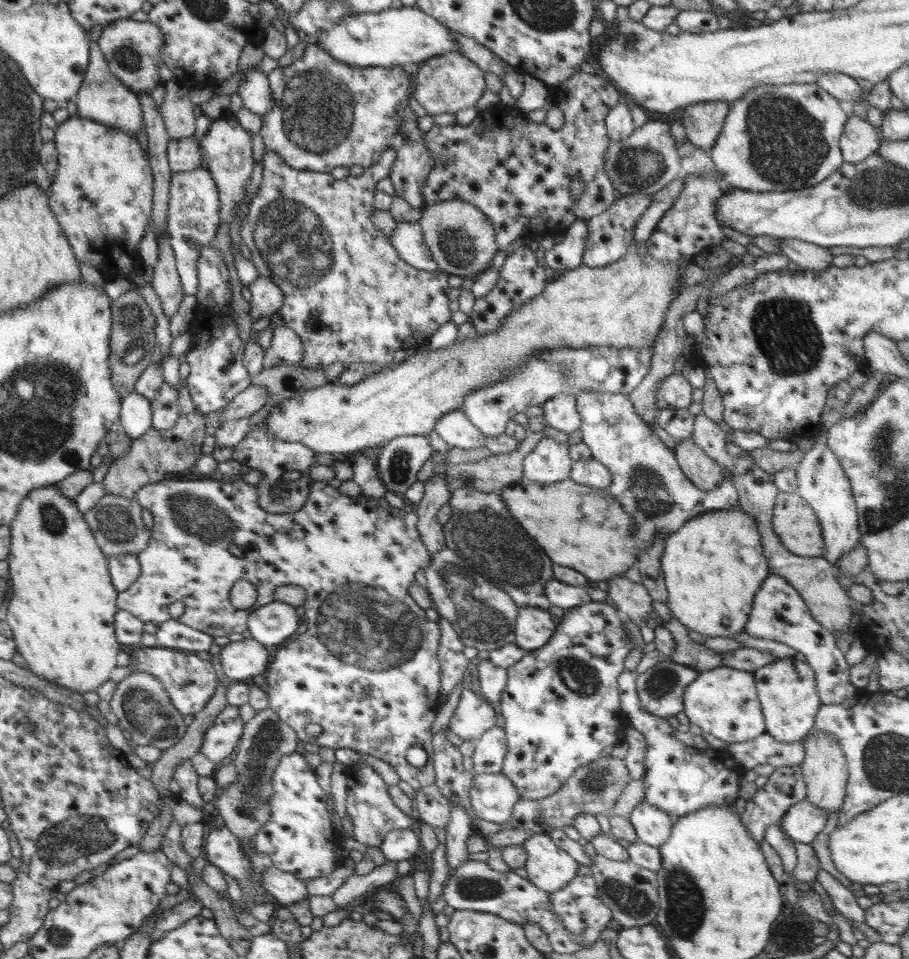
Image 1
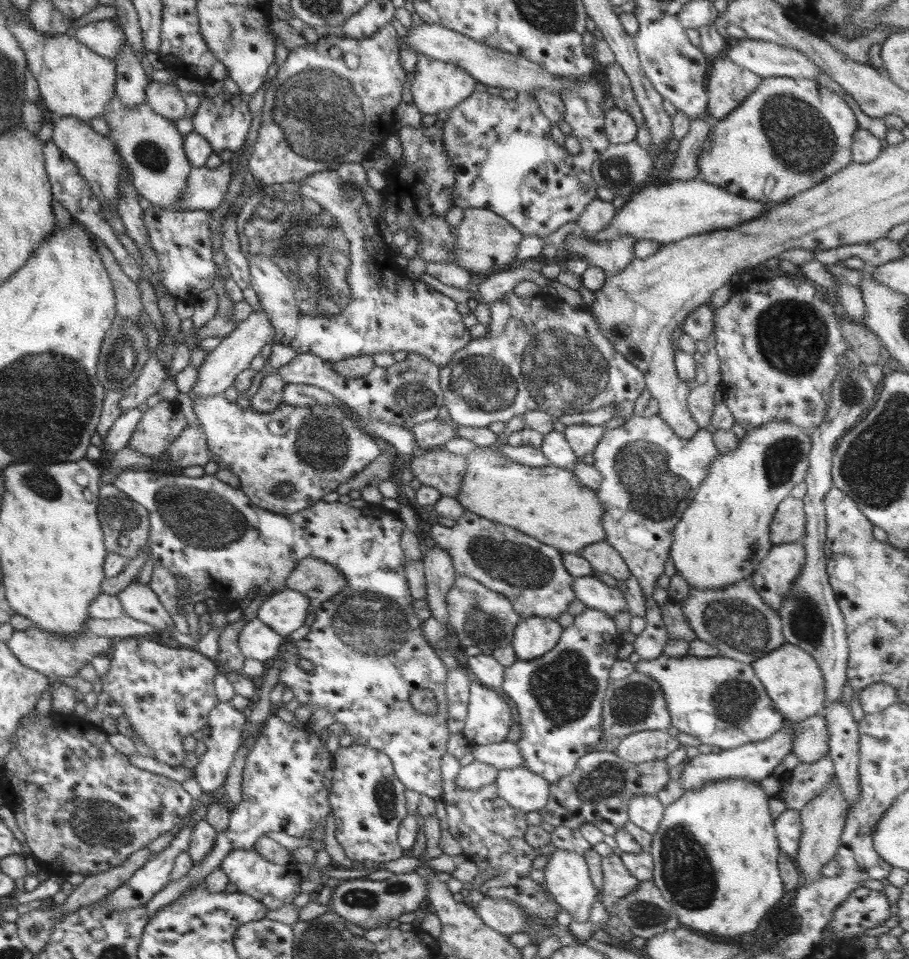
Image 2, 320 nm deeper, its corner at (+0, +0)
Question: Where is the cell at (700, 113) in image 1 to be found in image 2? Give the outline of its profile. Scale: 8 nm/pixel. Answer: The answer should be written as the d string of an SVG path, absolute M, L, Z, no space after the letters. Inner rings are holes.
M721 55L710 65L707 77L707 110L714 120L730 114L751 92L758 88L762 77L734 64Z

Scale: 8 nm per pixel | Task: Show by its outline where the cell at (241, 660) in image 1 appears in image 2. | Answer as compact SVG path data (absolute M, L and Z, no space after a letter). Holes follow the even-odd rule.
M258 617L248 621L238 634L238 648L242 652L244 658L253 658L260 662L266 662L270 658L278 659L280 656L280 647L284 642L284 638L280 634L276 634L269 626L266 626Z

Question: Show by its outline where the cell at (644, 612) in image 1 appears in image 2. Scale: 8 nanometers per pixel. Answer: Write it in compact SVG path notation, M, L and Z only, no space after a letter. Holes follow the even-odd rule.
M606 540L584 546L578 553L593 566L596 575L610 574L617 581L625 581L631 575L621 554Z

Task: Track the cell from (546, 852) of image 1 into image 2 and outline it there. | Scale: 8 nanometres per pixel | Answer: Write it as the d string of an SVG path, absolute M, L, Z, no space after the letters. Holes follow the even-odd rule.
M556 849L549 855L547 865L543 868L547 892L555 898L555 902L563 908L572 919L579 923L586 923L590 919L592 904L596 902L597 890L590 879L588 865L584 857L569 850Z

